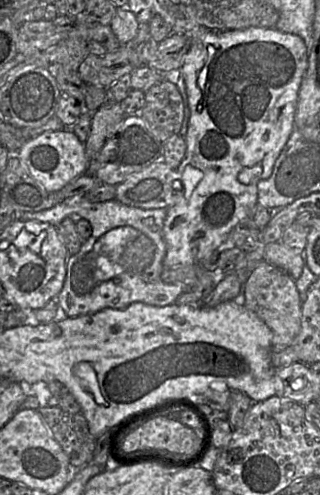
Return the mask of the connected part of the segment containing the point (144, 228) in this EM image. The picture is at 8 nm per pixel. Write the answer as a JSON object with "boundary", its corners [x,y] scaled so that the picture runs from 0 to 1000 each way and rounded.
{"boundary":[[[269,394],[206,400],[156,422],[72,430],[63,444],[75,446],[119,444],[178,457],[203,440],[228,440],[234,446],[256,438],[288,457],[284,477],[259,489],[250,505],[216,517],[209,525],[200,574],[175,600],[188,636],[219,642],[297,632],[325,622],[381,624],[419,610],[519,618],[547,612],[575,588],[591,588],[588,576],[575,572],[516,572],[503,562],[519,513],[519,491],[509,479],[519,432],[522,420],[441,422],[397,416],[363,402],[284,408]]]}

